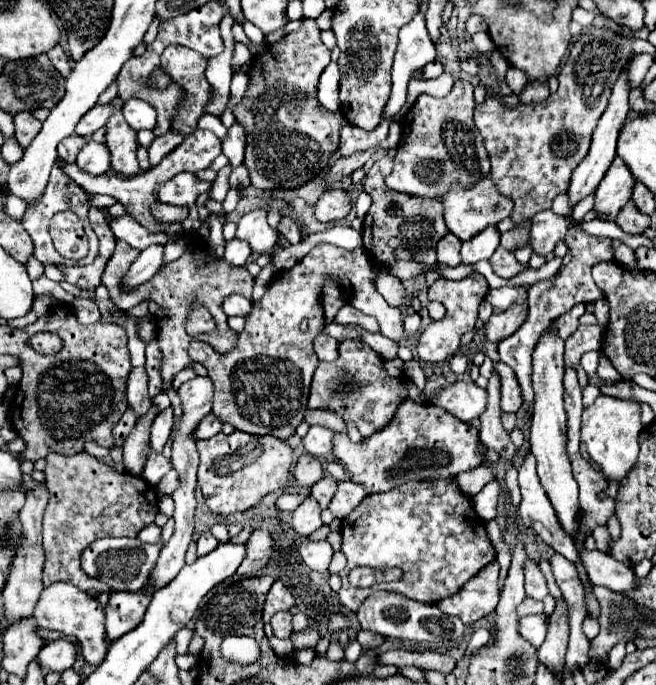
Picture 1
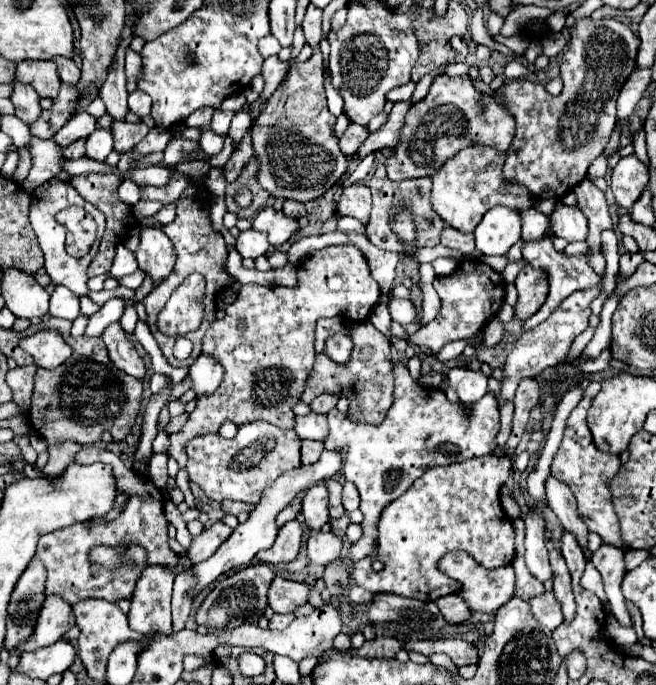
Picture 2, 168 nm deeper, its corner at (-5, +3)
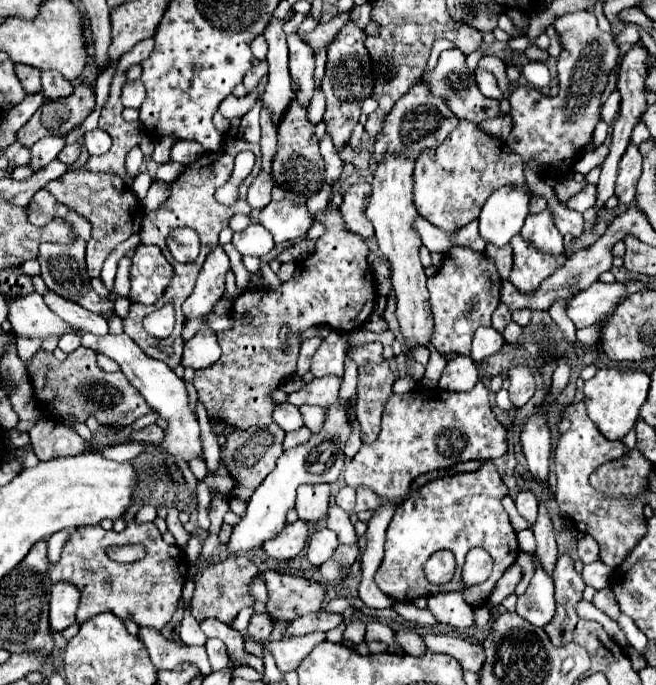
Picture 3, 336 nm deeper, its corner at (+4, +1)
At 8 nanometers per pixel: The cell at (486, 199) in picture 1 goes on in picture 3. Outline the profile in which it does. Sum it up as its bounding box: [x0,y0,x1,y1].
[415,121,525,231]

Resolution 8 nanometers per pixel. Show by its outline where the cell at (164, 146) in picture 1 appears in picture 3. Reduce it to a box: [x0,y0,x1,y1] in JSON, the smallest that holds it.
[171,141,203,165]

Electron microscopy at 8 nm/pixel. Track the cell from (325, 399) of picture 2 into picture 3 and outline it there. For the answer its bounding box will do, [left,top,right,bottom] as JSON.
[287,375,341,407]

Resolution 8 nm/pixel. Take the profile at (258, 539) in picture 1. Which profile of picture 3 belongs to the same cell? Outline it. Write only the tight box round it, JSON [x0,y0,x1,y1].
[263,521,307,561]

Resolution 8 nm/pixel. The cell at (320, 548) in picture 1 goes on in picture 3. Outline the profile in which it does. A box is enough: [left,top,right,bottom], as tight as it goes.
[307,527,339,567]

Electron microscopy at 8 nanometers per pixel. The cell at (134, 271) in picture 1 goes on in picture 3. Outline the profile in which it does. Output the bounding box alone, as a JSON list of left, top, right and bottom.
[59,331,81,353]

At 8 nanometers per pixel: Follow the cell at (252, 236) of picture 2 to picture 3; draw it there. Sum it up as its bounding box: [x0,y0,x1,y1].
[233,223,273,257]

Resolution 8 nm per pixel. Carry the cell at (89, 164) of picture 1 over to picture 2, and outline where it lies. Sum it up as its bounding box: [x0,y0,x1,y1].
[86,129,114,161]

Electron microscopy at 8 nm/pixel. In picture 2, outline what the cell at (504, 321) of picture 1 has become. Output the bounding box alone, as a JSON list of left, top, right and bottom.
[514,263,548,319]

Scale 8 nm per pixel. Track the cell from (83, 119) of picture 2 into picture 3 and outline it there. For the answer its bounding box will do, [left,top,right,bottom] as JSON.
[31,135,65,169]

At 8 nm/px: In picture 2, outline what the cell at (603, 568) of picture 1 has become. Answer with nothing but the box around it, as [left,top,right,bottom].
[546,475,588,547]

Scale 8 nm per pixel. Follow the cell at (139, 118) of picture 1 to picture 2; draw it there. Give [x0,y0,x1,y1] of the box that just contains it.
[128,89,152,117]

